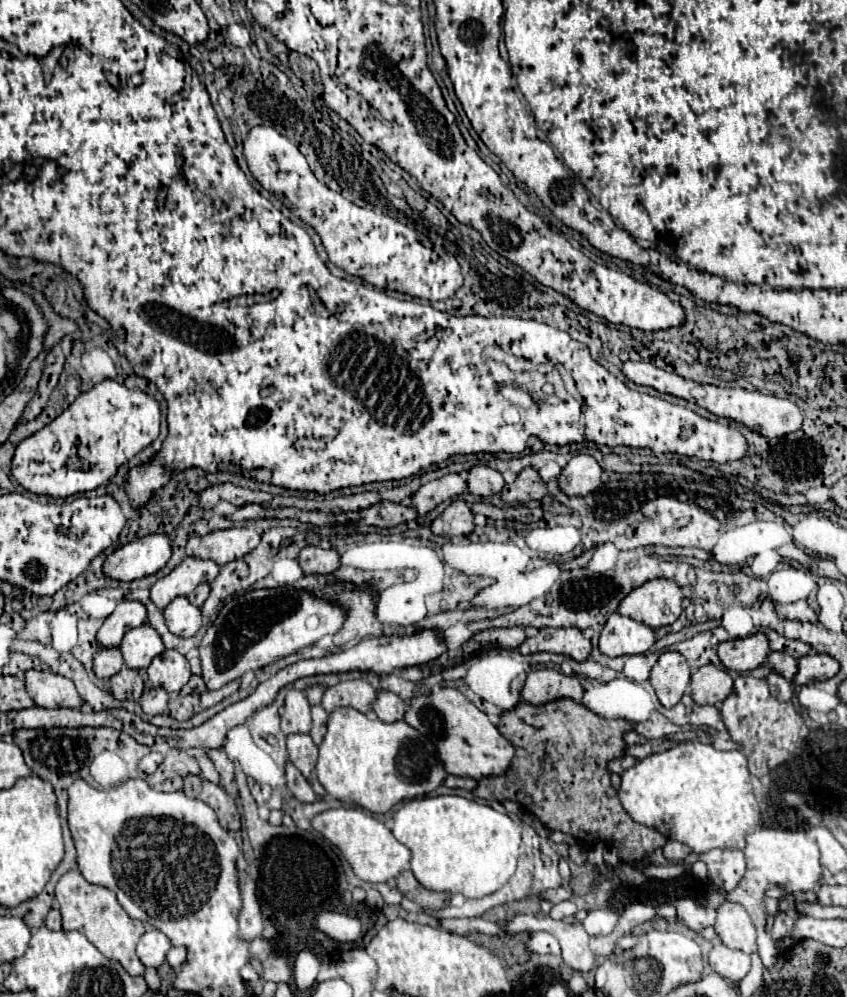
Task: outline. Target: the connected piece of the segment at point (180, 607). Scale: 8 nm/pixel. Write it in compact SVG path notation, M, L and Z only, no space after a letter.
M176 598L164 608L164 618L166 626L170 628L172 634L190 638L198 632L202 626L202 612L198 606L190 604L188 598Z

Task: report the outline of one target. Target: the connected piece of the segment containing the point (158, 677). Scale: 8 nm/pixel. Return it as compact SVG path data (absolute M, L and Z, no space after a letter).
M164 650L148 666L148 678L152 686L164 688L170 694L178 694L182 686L186 686L190 676L192 672L188 660L176 650Z

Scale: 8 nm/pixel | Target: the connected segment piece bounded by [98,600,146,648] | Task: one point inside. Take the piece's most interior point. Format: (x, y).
(128, 614)

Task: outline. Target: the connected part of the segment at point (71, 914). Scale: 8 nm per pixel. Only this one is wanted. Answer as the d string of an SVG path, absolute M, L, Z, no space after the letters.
M70 870L58 880L56 898L60 902L64 930L82 932L104 956L108 956L110 960L118 960L128 970L128 974L144 974L144 966L136 956L136 944L146 928L140 920L134 920L124 912L112 890L90 884L78 870Z

